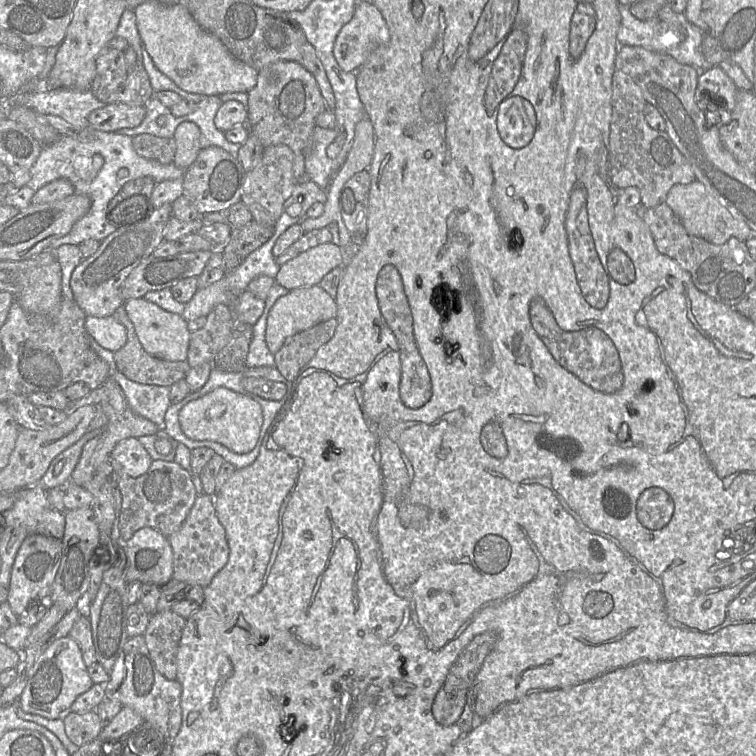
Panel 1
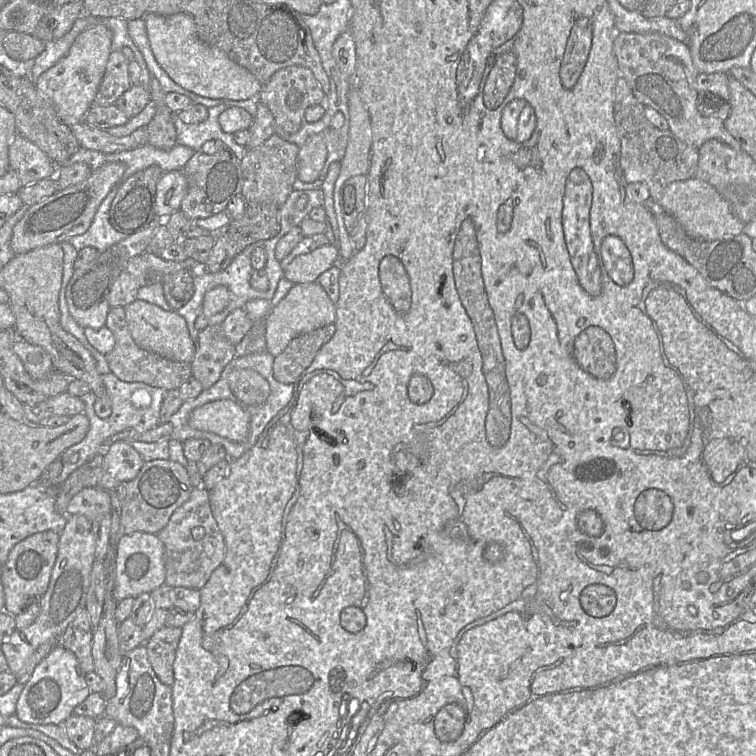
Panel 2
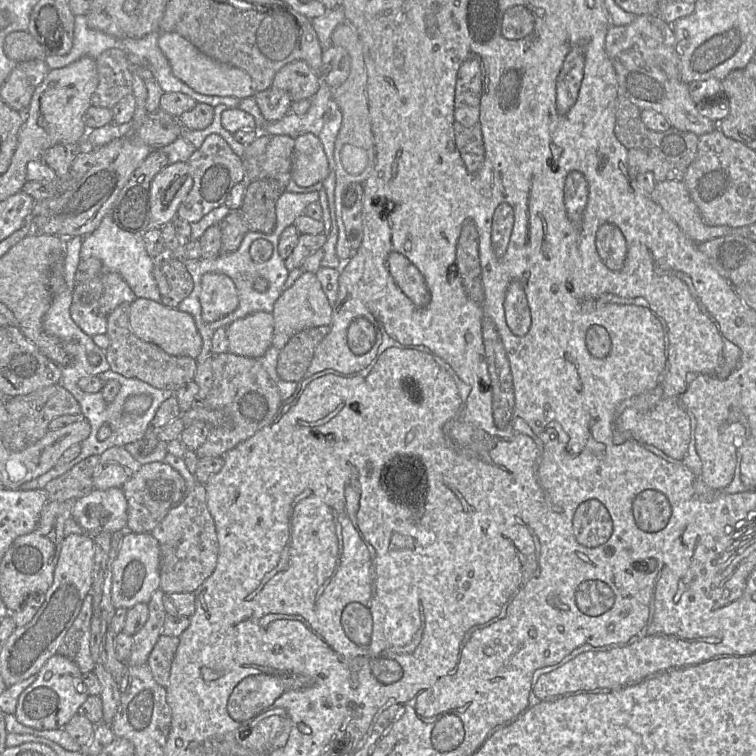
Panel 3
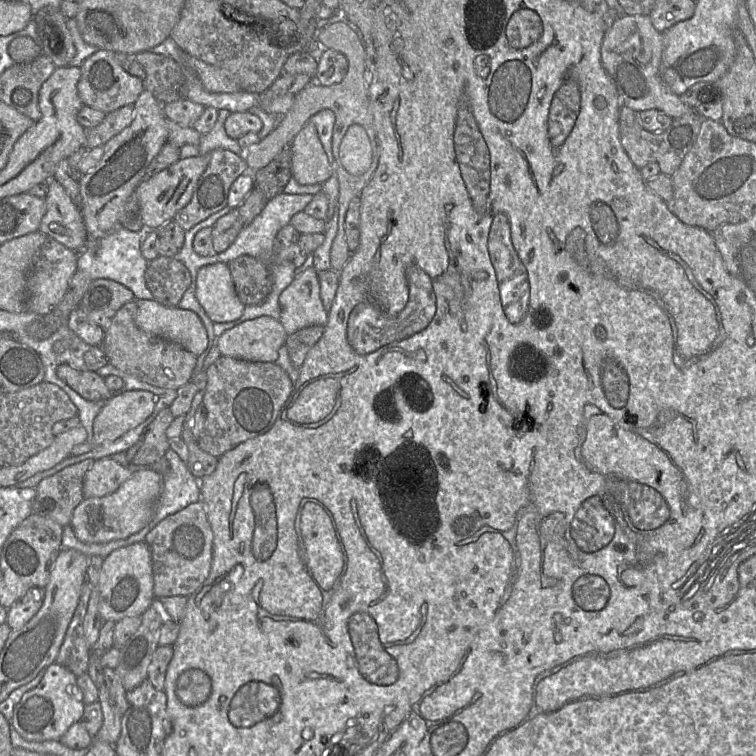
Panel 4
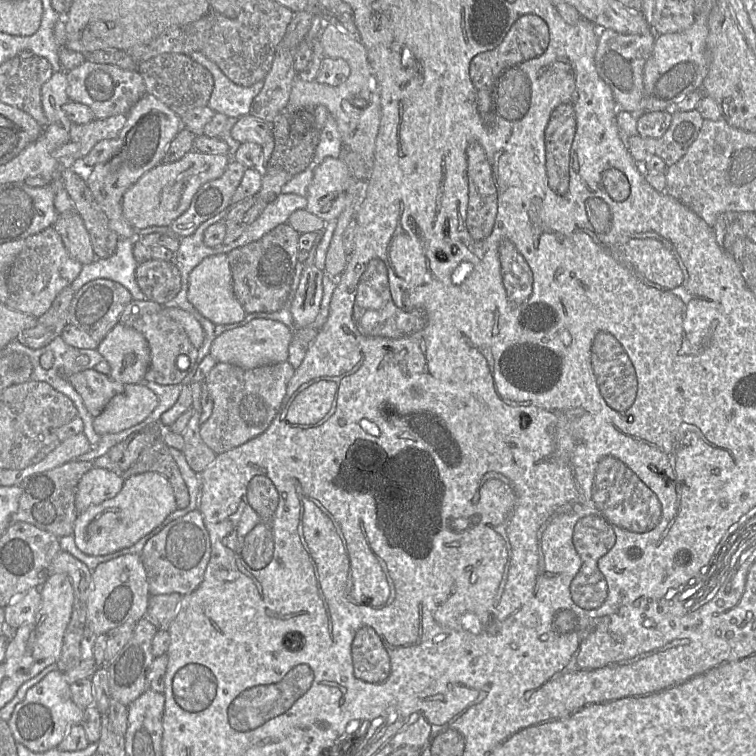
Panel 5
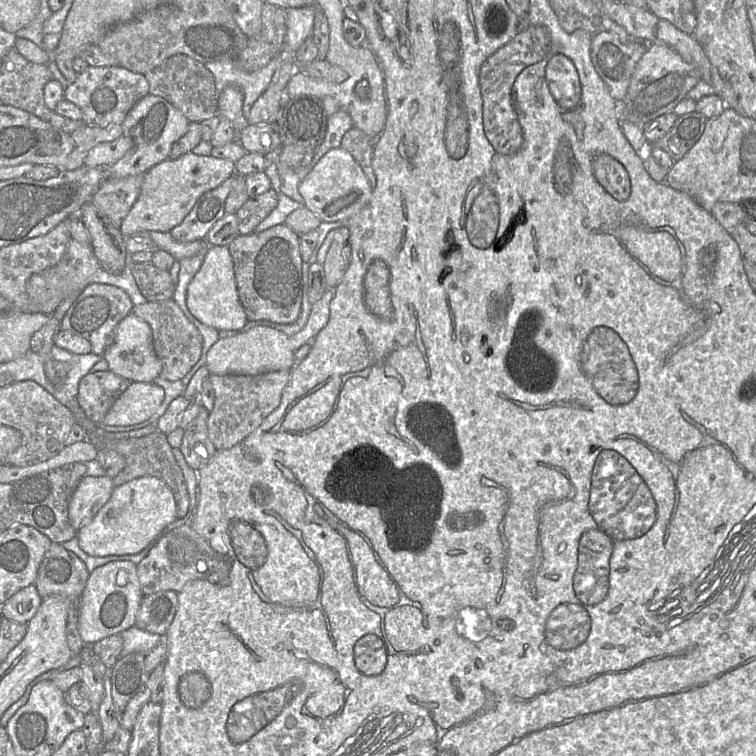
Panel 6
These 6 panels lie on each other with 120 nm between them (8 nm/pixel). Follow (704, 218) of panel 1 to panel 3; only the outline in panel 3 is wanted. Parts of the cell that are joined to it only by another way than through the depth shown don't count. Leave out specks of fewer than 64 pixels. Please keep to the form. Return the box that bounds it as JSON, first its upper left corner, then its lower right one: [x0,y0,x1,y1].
[650,180,733,243]

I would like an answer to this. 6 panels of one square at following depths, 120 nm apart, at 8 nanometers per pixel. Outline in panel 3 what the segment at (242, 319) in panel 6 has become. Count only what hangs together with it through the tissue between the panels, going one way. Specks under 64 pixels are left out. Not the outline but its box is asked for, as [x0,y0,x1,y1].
[201,273,239,324]

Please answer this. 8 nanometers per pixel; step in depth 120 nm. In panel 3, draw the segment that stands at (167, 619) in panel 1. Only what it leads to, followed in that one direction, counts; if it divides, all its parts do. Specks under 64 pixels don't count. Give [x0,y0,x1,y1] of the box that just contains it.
[147,634,179,688]

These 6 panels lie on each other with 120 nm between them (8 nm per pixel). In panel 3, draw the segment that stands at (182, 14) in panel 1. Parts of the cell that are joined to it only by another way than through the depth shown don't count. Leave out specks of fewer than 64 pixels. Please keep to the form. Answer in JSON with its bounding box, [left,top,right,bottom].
[158,32,256,99]

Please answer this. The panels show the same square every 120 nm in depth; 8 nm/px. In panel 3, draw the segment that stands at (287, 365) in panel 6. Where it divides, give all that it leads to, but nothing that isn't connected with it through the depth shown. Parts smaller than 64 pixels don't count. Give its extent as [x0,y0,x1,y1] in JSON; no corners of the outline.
[226,312,274,358]

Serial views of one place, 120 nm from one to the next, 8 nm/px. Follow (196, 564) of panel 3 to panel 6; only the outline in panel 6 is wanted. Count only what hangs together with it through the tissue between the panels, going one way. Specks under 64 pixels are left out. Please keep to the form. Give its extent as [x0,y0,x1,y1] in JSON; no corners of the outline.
[137,524,211,595]

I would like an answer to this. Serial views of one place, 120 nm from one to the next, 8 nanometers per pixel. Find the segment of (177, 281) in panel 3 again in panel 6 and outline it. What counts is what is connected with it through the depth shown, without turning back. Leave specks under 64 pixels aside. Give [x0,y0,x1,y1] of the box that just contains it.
[131,262,176,301]

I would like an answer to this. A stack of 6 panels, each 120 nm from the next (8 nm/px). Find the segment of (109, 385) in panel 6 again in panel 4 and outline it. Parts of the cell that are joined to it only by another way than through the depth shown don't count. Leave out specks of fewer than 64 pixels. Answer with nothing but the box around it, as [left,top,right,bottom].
[56,364,112,402]

